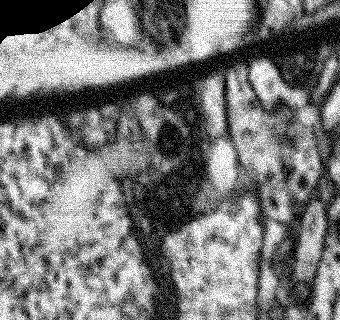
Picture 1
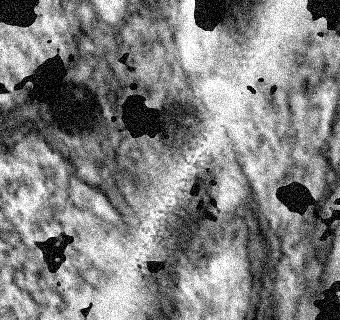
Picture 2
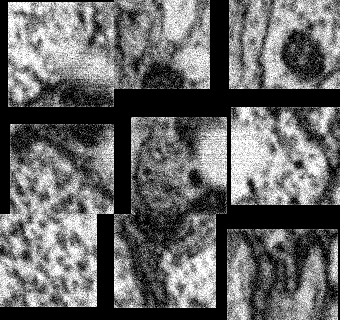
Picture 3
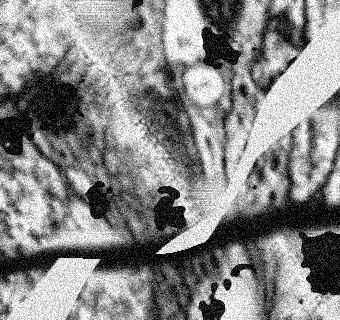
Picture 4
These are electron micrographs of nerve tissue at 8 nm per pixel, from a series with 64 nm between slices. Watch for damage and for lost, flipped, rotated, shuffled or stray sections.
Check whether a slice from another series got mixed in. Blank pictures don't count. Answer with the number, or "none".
none

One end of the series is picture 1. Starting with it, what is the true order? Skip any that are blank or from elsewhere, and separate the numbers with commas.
1, 3, 2, 4

